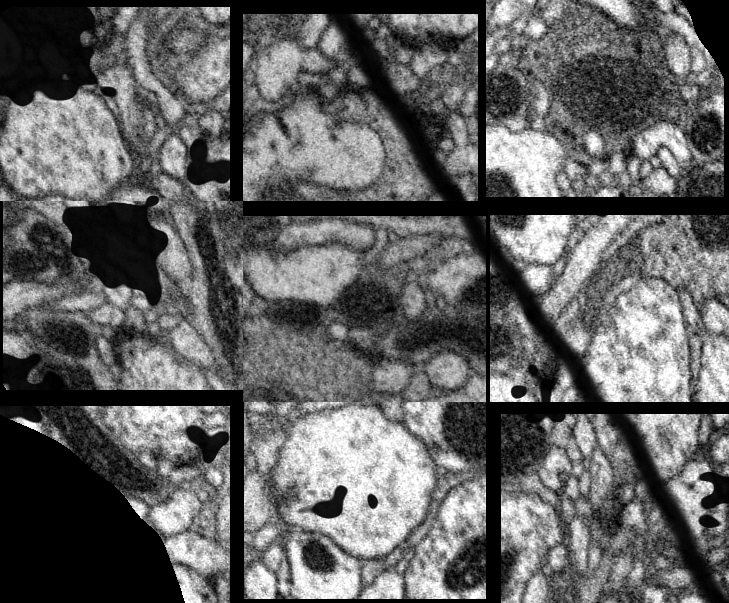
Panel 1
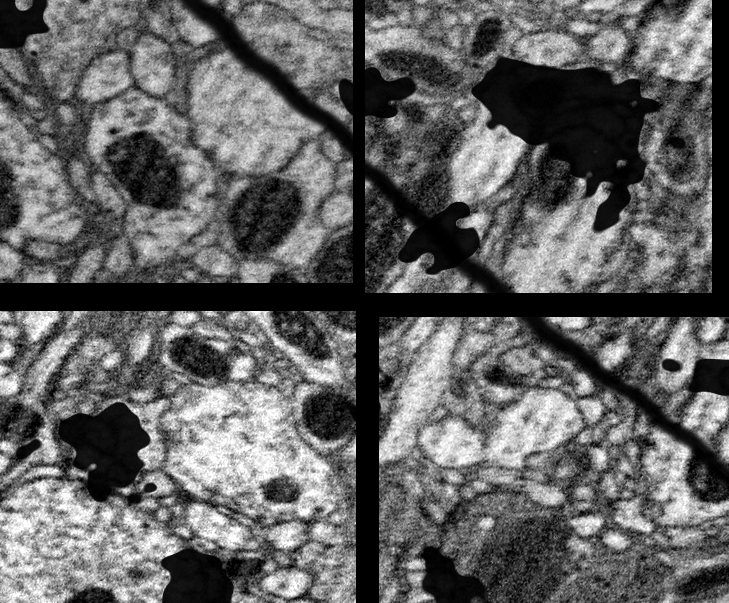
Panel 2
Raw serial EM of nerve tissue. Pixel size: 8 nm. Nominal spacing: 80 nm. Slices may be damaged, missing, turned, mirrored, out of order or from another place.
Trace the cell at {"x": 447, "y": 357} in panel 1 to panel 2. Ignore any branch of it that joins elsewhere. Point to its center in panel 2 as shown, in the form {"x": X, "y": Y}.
{"x": 339, "y": 210}

